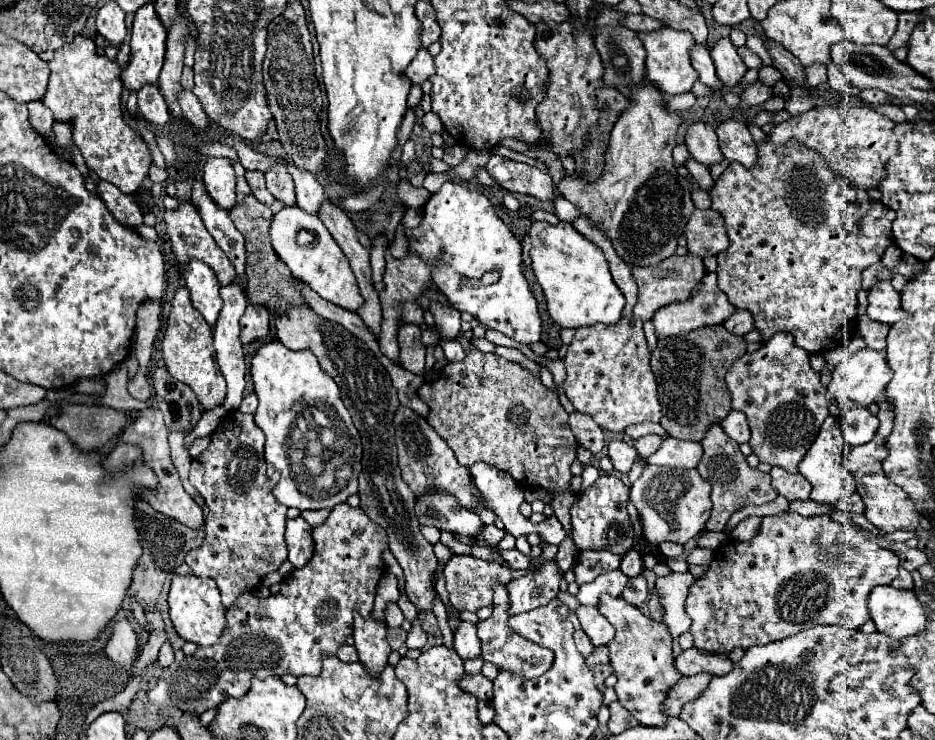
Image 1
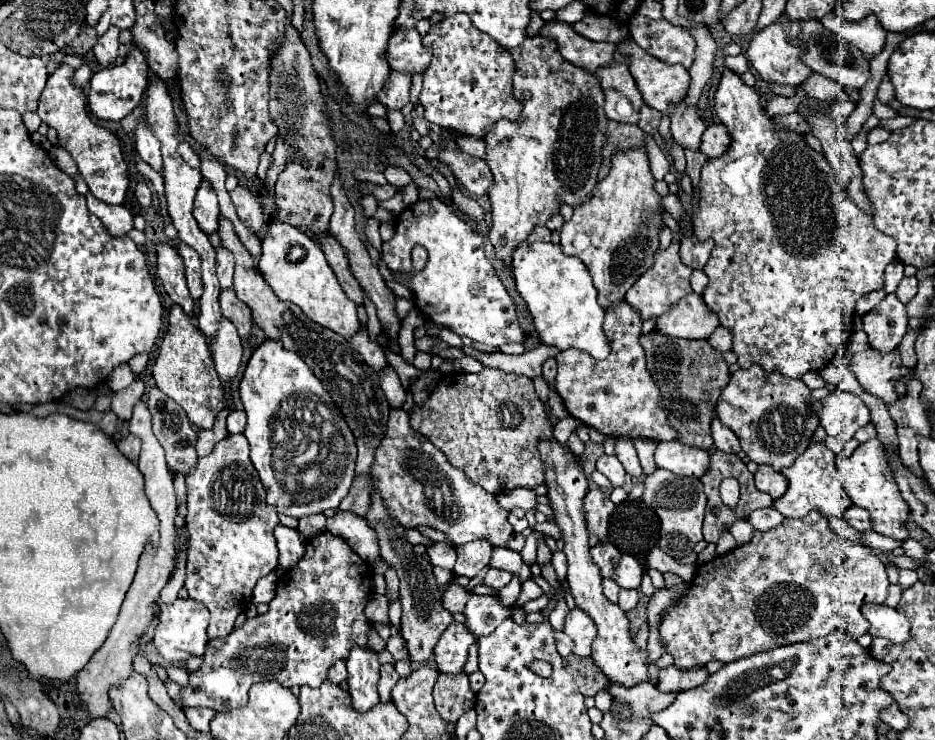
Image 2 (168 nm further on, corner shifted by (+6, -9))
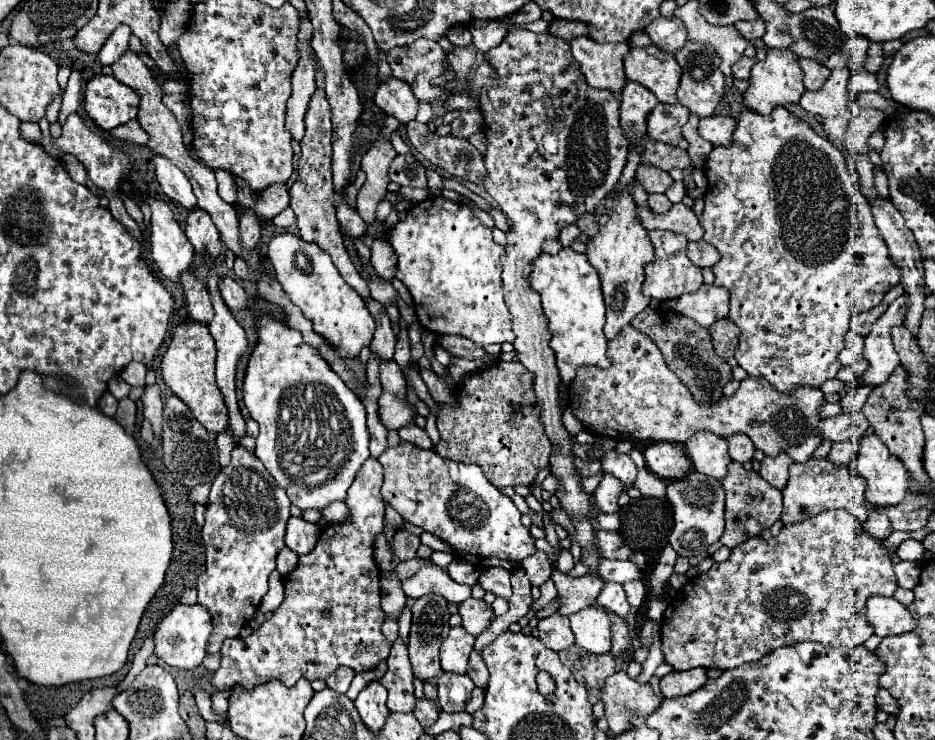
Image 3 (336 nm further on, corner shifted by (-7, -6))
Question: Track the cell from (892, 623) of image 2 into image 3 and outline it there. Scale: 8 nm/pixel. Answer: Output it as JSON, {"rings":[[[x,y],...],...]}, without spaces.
{"rings":[[[872,597],[868,599],[866,609],[868,609],[866,617],[870,619],[874,633],[878,637],[908,633],[918,623],[910,615],[910,611],[902,603],[898,603],[894,597]]]}

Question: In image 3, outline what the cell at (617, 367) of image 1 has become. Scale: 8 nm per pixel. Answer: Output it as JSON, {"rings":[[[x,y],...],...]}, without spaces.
{"rings":[[[626,325],[610,341],[608,357],[612,359],[608,369],[584,365],[568,387],[574,415],[582,421],[584,429],[596,437],[684,443],[696,431],[710,431],[718,437],[744,433],[764,455],[776,457],[784,451],[792,461],[800,463],[810,459],[814,449],[822,443],[816,427],[822,421],[820,409],[826,401],[818,387],[798,387],[798,391],[782,395],[774,391],[766,379],[746,377],[732,397],[722,397],[710,409],[692,399],[690,391],[664,363],[656,343],[636,327]]]}

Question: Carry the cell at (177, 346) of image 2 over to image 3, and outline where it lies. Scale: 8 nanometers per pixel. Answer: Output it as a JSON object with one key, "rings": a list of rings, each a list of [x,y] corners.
{"rings":[[[198,321],[178,323],[172,341],[162,357],[162,377],[164,383],[172,389],[172,393],[176,393],[190,407],[190,411],[208,431],[220,433],[228,427],[224,395],[218,391],[218,383],[214,379],[214,339],[206,323]]]}

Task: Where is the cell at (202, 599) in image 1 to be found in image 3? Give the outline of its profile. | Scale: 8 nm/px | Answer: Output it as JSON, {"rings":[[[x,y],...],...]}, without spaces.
{"rings":[[[178,603],[158,625],[156,629],[156,647],[154,653],[168,665],[178,669],[194,669],[206,657],[206,643],[212,633],[210,613],[202,605],[182,605]]]}

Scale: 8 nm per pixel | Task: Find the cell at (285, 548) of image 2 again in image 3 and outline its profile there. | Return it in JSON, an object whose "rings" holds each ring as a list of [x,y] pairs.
{"rings":[[[290,517],[286,527],[286,547],[292,549],[296,555],[306,555],[314,549],[318,533],[320,529],[316,523],[308,523],[302,517]]]}

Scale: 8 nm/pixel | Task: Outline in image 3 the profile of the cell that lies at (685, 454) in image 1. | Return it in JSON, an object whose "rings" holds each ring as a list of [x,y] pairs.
{"rings":[[[698,431],[684,443],[684,451],[698,473],[706,473],[714,479],[724,479],[730,465],[728,443],[724,437],[716,437],[708,431]]]}

